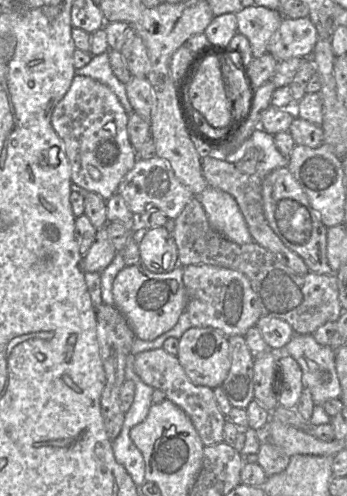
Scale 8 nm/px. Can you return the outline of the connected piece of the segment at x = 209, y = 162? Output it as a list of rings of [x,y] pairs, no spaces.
[[[218,155],[201,158],[202,173],[208,186],[225,191],[234,197],[244,216],[253,241],[273,253],[282,264],[294,273],[304,275],[309,272],[309,269],[303,259],[283,244],[265,218],[262,204],[263,178],[260,178],[256,173],[256,165],[259,162],[258,160],[245,160],[228,163]]]

